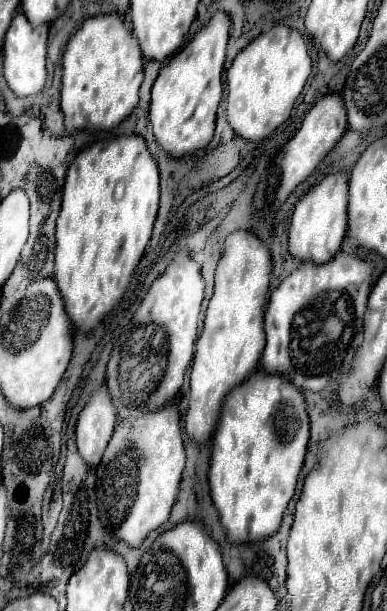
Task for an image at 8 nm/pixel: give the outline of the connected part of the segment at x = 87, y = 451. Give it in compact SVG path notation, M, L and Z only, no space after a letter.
M100 386L80 412L76 422L78 452L88 466L98 466L116 426L116 410L108 388Z

